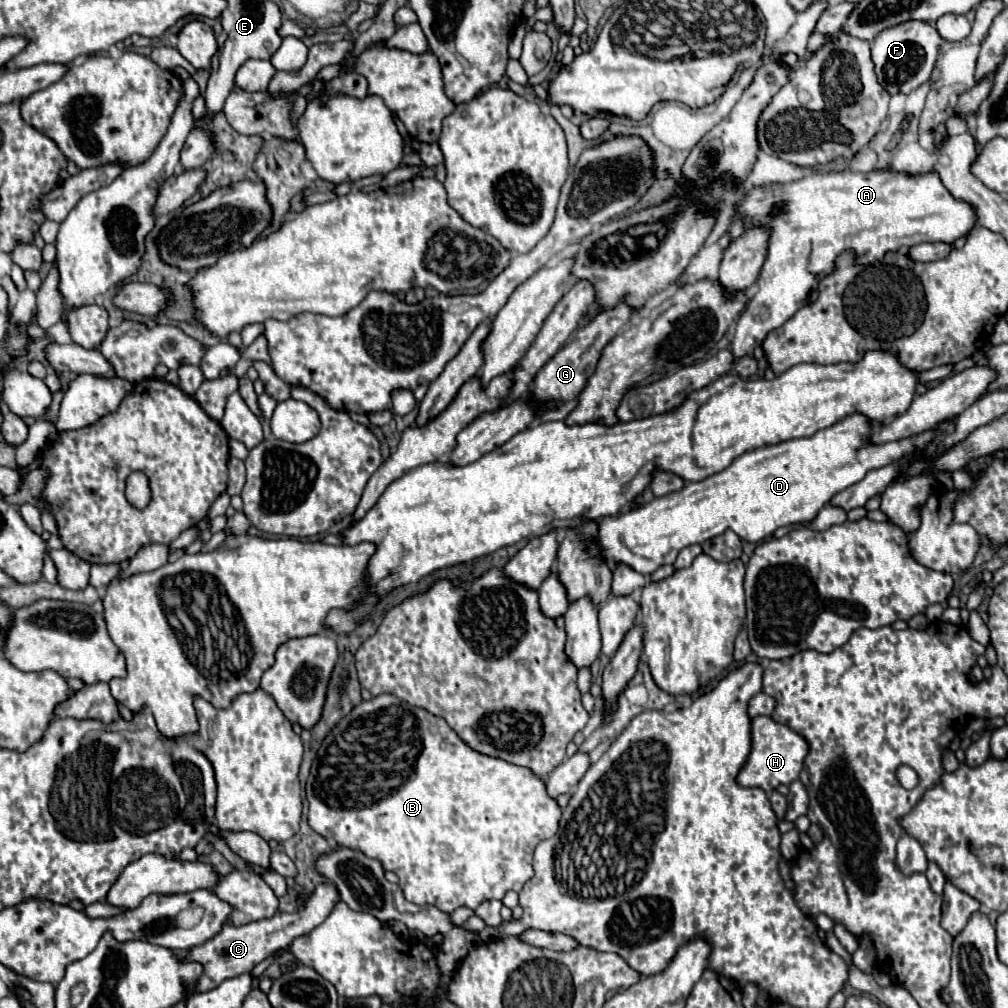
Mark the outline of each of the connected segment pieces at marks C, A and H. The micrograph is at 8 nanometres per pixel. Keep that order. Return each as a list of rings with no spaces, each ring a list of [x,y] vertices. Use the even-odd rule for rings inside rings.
[[[326,882],[326,884],[320,884],[310,894],[304,908],[294,914],[276,912],[272,918],[266,918],[260,922],[250,922],[240,928],[236,928],[232,924],[224,924],[224,930],[220,930],[220,934],[216,934],[216,938],[210,938],[208,942],[204,942],[200,946],[194,946],[192,950],[178,952],[180,958],[192,958],[192,962],[200,962],[204,966],[204,974],[200,976],[200,986],[196,986],[196,994],[202,994],[202,992],[208,992],[208,990],[220,986],[220,982],[226,978],[234,978],[234,976],[252,972],[252,968],[256,964],[260,964],[266,956],[274,954],[278,948],[288,948],[294,938],[308,934],[314,926],[324,922],[324,918],[330,914],[330,910],[334,908],[334,904],[338,900],[340,898],[338,898],[336,888],[330,882]]]
[[[874,170],[874,172],[854,172],[854,174],[810,174],[802,180],[776,184],[772,188],[758,186],[750,194],[746,194],[744,202],[738,206],[738,216],[746,220],[748,226],[770,226],[772,238],[768,246],[768,258],[762,266],[760,280],[758,280],[758,292],[750,298],[750,304],[740,314],[740,320],[736,324],[736,338],[732,342],[732,356],[734,362],[740,360],[744,354],[752,354],[756,346],[762,344],[768,332],[774,328],[780,328],[792,314],[796,314],[808,300],[808,294],[816,284],[822,280],[822,272],[830,274],[834,270],[834,260],[838,254],[842,254],[846,248],[856,250],[856,262],[858,264],[870,264],[880,260],[886,252],[898,250],[898,248],[910,248],[920,242],[948,242],[954,244],[956,240],[970,234],[972,226],[978,224],[976,210],[964,202],[956,200],[942,184],[940,176],[930,170],[926,174],[908,174],[908,172],[896,172],[896,170]],[[780,204],[782,214],[772,218],[772,208]]]
[[[756,716],[752,720],[752,752],[748,762],[738,774],[740,786],[762,788],[766,794],[776,790],[780,784],[790,784],[798,780],[804,758],[808,754],[808,742],[792,728],[774,722],[770,716]]]

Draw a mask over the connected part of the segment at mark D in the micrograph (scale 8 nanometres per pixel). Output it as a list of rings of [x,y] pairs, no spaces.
[[[852,414],[852,416],[836,422],[830,428],[818,430],[814,436],[762,446],[758,450],[742,454],[720,474],[712,474],[700,482],[685,482],[684,490],[678,490],[676,494],[666,494],[664,498],[654,498],[652,502],[646,502],[640,508],[634,508],[630,512],[622,512],[616,518],[602,518],[600,534],[598,534],[602,556],[608,562],[628,564],[636,572],[650,576],[656,568],[660,568],[664,564],[674,564],[678,552],[684,546],[702,544],[714,536],[724,534],[724,530],[736,532],[746,542],[762,542],[768,536],[772,536],[772,532],[780,526],[790,526],[796,522],[812,520],[818,514],[818,510],[830,502],[830,498],[834,494],[860,482],[864,478],[864,474],[868,474],[868,470],[888,466],[888,462],[898,462],[904,454],[922,450],[930,442],[938,440],[942,434],[952,434],[954,428],[956,428],[956,422],[946,420],[938,428],[924,430],[920,434],[902,438],[900,442],[886,442],[884,446],[872,446],[872,442],[868,442],[868,438],[872,436],[874,422],[864,414]]]

